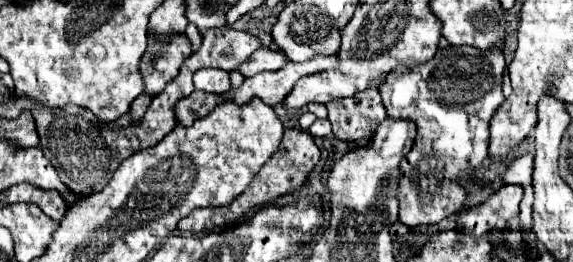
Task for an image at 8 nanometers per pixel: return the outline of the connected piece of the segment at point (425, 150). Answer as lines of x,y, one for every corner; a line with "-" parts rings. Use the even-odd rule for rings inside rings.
449,46
415,68
397,66
379,86
387,114
417,124
415,144
401,160
397,190
401,224
409,228
433,226
465,208
467,192
459,184
459,172
475,172
487,158
489,120
505,100
501,92
503,70
501,48
477,52
471,46

